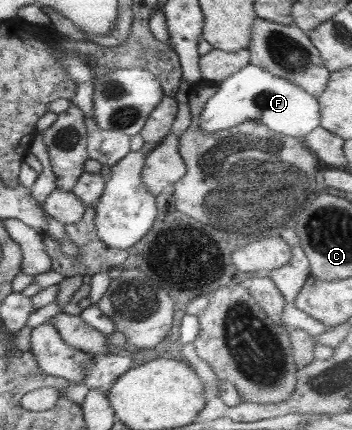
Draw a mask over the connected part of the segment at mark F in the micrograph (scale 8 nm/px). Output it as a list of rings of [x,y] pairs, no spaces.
[[[249,64],[219,82],[218,90],[203,106],[197,125],[205,132],[218,132],[247,120],[259,120],[274,132],[302,140],[311,130],[320,126],[319,100],[290,81],[274,77],[267,70]]]

